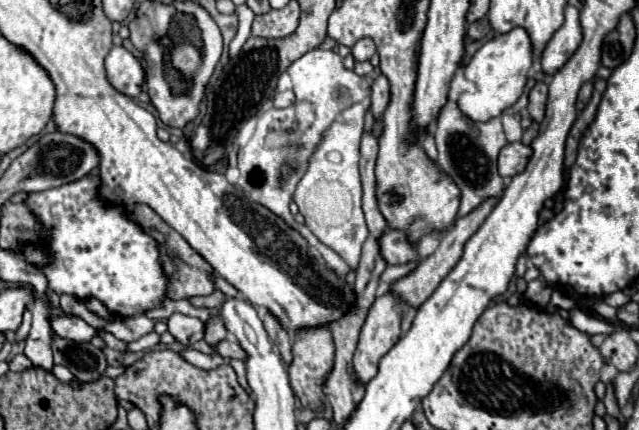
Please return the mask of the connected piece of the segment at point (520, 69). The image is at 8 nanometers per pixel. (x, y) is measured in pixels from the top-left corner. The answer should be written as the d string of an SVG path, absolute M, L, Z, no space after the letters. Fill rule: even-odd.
M515 27L505 35L497 35L491 41L487 41L463 67L465 79L473 83L471 91L465 91L457 99L457 107L467 115L471 121L489 121L493 117L499 117L507 107L511 107L523 93L527 71L533 65L531 57L531 41L525 29Z

